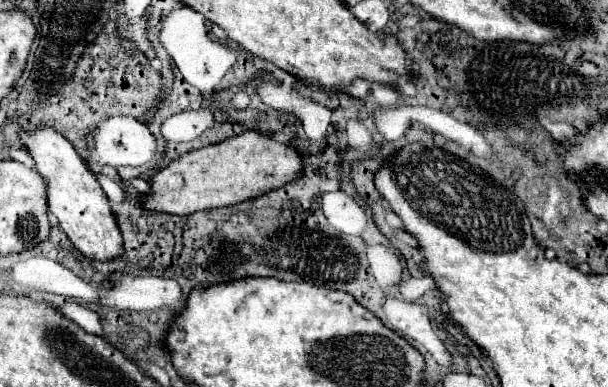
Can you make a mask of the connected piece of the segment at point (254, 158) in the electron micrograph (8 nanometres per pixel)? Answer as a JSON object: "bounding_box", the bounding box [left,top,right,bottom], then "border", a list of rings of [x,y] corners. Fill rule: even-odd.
{"bounding_box":[145,130,303,214],"border":[[[251,130],[173,160],[151,178],[151,192],[145,196],[145,206],[155,212],[193,214],[259,198],[301,176],[303,156],[293,146],[275,140],[267,132]]]}

